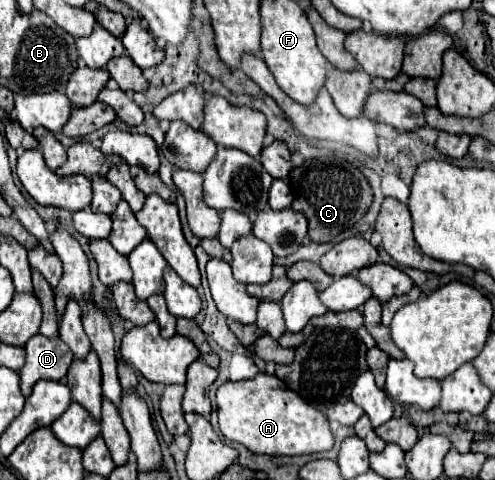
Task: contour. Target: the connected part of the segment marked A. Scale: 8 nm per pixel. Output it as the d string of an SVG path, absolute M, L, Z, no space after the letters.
M256 374L250 380L240 382L226 382L216 392L216 404L218 404L218 418L220 418L220 430L230 442L238 442L246 446L248 450L257 455L268 456L298 456L301 452L326 452L334 446L334 436L328 426L328 418L324 412L312 408L300 394L288 390L288 388L272 388L268 382L278 382L276 376L270 374Z

